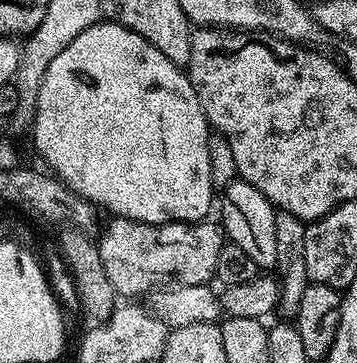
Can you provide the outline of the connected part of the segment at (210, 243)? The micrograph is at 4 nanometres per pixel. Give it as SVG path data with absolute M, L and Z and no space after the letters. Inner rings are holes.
M199 222L188 224L185 228L132 228L118 226L114 232L102 241L100 251L97 253L98 268L102 271L102 281L111 293L130 292L145 289L147 286L176 287L197 292L208 285L208 270L216 254L224 247L222 236L213 223Z

